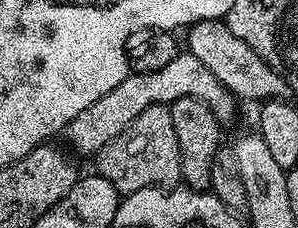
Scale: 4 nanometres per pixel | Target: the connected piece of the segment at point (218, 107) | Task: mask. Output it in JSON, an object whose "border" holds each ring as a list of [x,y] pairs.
{"border":[[[181,52],[175,60],[171,60],[171,64],[159,68],[159,72],[130,73],[119,85],[111,88],[107,96],[95,100],[91,108],[83,108],[83,112],[79,112],[79,116],[75,116],[75,120],[65,126],[63,138],[79,153],[95,156],[108,142],[115,140],[115,136],[122,134],[135,120],[135,116],[139,116],[139,112],[152,106],[171,104],[180,98],[198,98],[207,103],[217,121],[222,124],[228,124],[233,118],[234,95],[212,72],[203,68],[203,64],[199,64],[193,54]]]}

